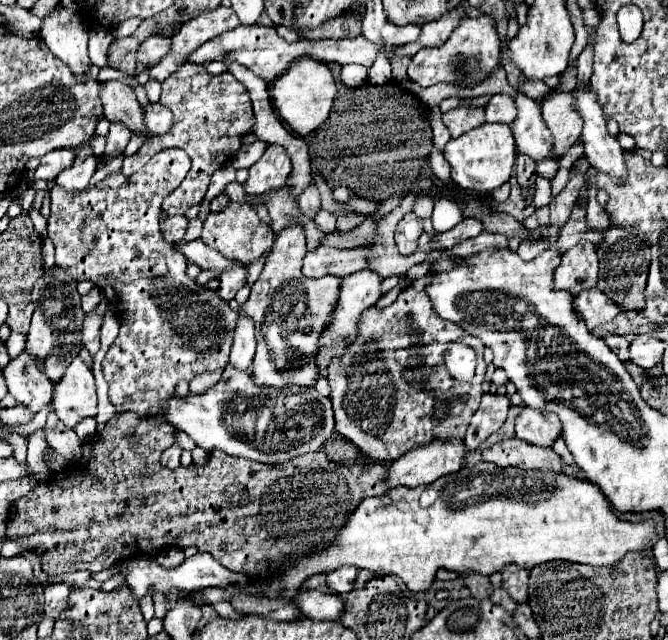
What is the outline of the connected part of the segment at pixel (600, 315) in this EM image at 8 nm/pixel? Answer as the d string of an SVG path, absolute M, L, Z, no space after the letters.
M596 287L578 293L574 305L576 305L576 311L580 313L580 317L586 321L590 331L596 329L598 325L608 323L622 311L622 307L618 303L614 303L608 295L604 295Z

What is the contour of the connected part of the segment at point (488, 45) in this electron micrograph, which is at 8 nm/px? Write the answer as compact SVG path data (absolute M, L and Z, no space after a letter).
M482 13L476 19L462 17L450 37L440 47L422 47L408 67L408 75L422 87L436 83L454 83L460 87L474 87L482 83L500 65L500 35L492 15Z

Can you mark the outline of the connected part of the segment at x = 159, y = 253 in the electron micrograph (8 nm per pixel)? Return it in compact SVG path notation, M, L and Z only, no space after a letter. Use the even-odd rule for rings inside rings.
M174 147L156 153L129 179L116 172L82 191L68 192L56 185L50 190L48 237L56 247L56 263L74 271L78 281L86 279L100 287L106 301L120 313L120 333L102 363L102 373L110 387L108 395L118 413L132 411L136 415L152 417L172 399L178 381L192 381L196 375L222 371L228 363L238 313L230 309L224 299L220 299L218 289L206 289L186 275L186 259L174 251L158 227L162 199L182 183L188 171L190 157L186 151Z

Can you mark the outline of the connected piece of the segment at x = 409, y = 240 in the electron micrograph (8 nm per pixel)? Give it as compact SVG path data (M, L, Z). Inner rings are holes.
M412 211L406 213L398 227L396 227L396 245L398 245L398 251L402 255L408 255L408 253L414 253L416 251L416 241L418 237L422 235L422 219L418 219Z

